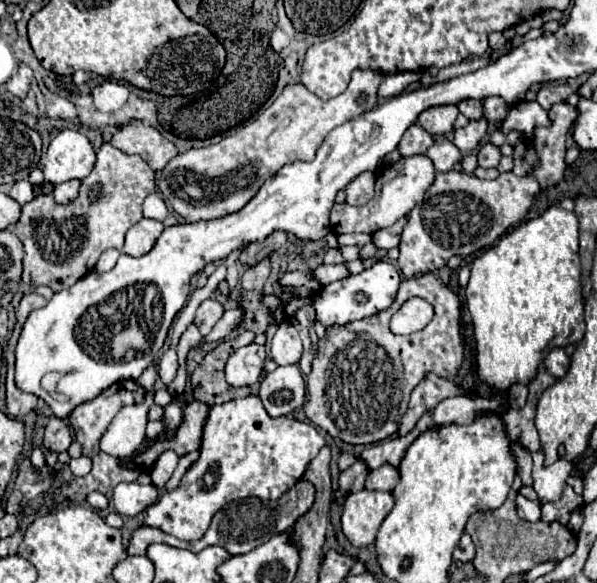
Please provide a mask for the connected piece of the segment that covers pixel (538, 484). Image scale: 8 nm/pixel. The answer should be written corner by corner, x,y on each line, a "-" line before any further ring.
531,452
533,458
533,488
541,498
541,504
561,498
565,480
573,468
573,462
557,460
551,466
543,466
543,452

